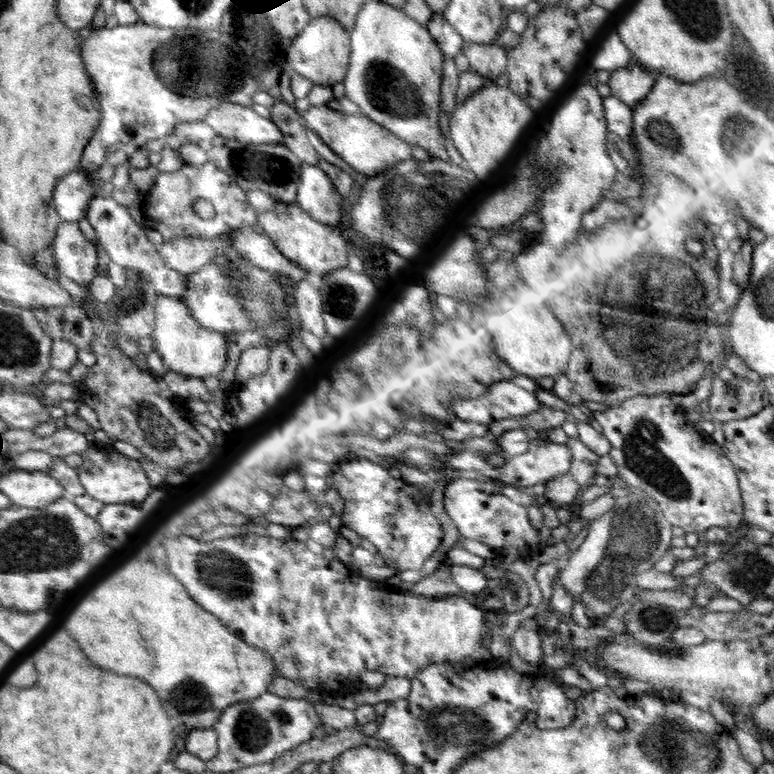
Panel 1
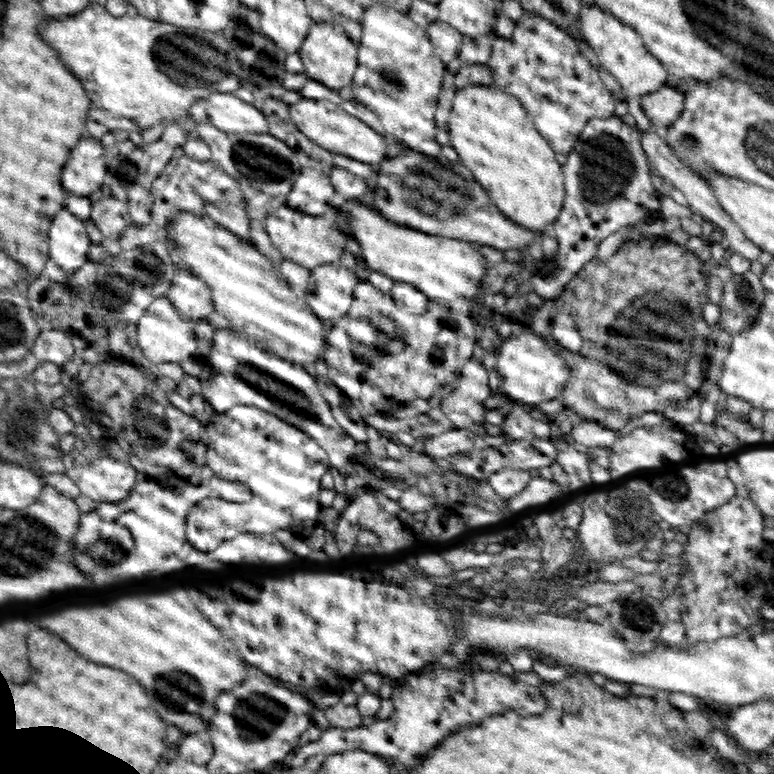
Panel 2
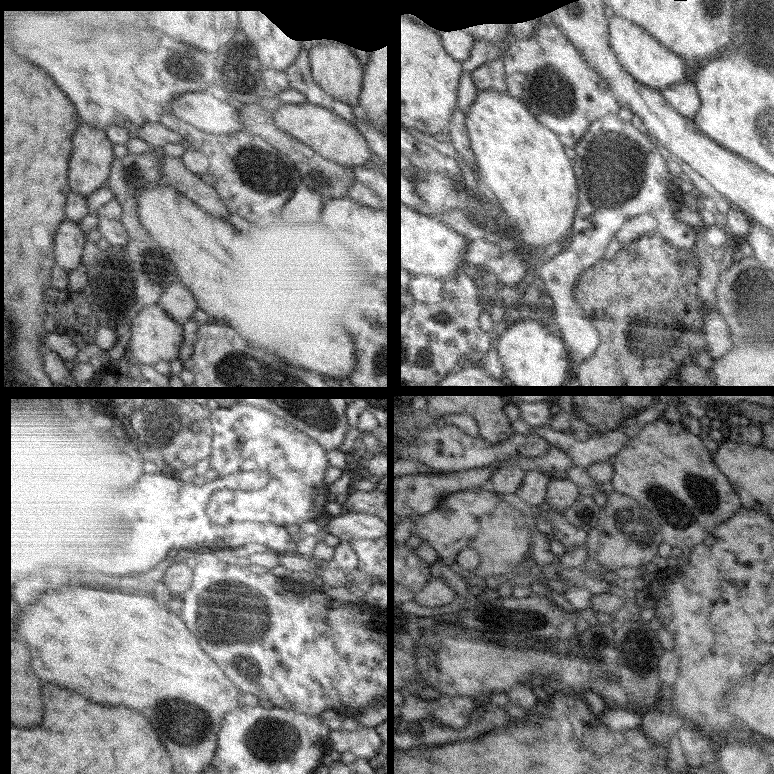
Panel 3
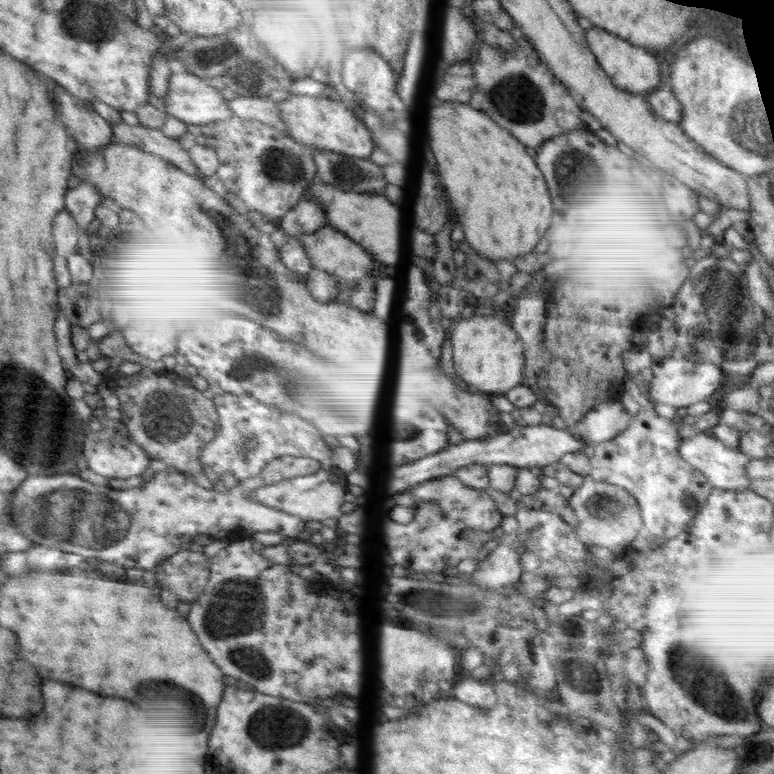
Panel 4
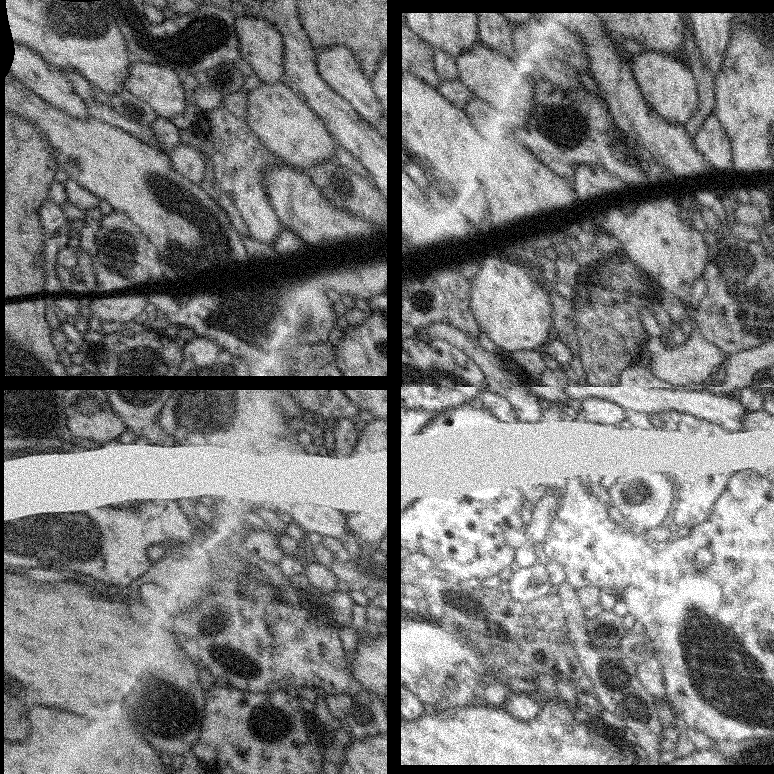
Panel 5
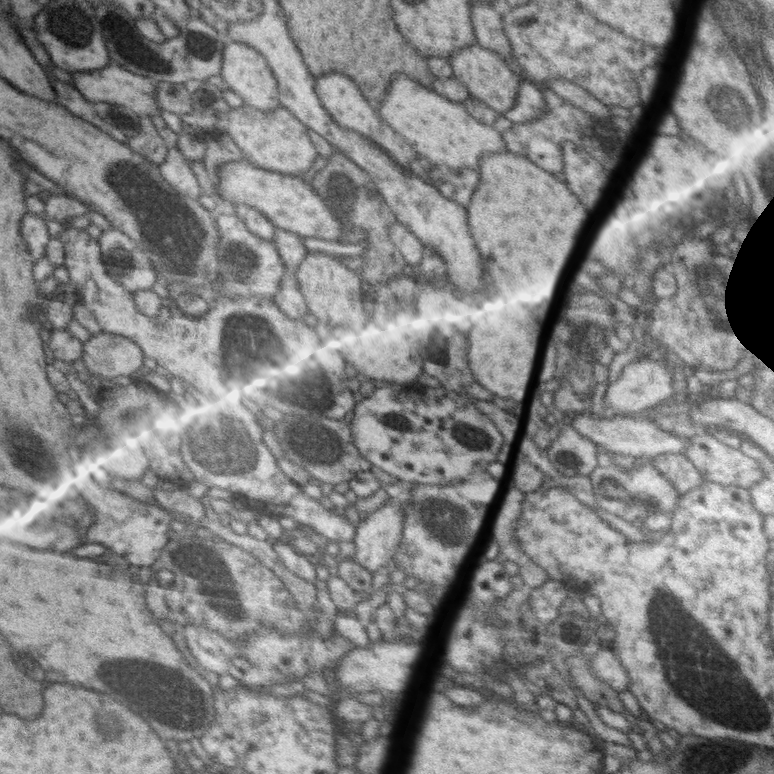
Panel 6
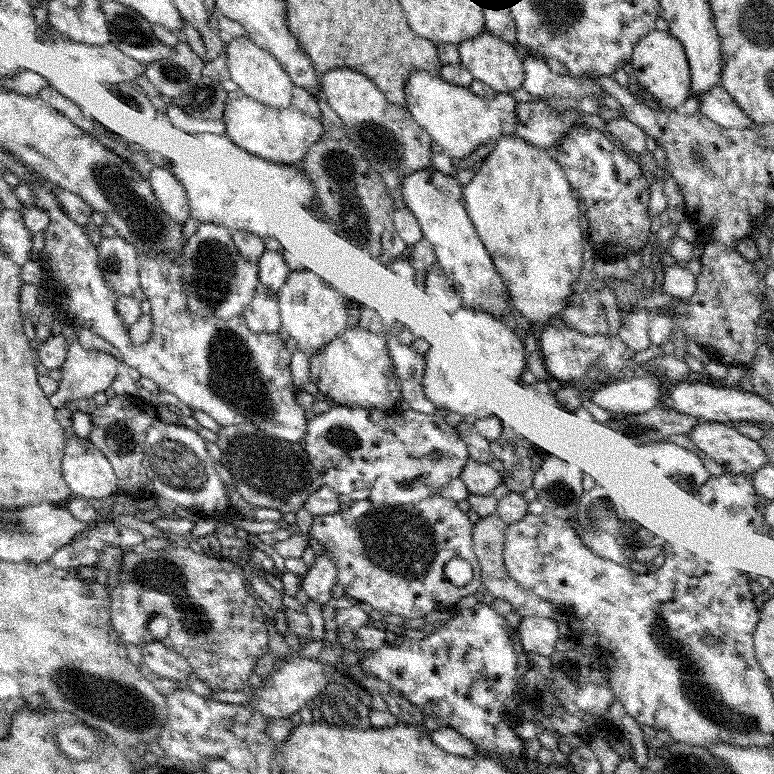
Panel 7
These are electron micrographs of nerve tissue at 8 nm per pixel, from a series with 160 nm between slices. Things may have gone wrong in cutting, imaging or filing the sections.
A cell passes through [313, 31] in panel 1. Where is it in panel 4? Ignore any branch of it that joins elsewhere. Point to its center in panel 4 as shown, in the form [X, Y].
[364, 71]

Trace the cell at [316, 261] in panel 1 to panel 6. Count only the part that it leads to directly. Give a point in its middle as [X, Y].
[333, 293]

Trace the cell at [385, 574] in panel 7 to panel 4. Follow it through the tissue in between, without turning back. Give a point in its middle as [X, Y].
[432, 543]

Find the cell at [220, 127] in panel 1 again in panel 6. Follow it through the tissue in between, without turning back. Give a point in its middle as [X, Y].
[115, 85]

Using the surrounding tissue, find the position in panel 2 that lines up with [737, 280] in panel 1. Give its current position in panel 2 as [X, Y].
[738, 301]

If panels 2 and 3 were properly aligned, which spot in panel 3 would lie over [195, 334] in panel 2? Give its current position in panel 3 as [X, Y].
[196, 334]

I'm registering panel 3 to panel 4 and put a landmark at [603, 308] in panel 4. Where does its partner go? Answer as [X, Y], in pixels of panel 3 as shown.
[635, 308]

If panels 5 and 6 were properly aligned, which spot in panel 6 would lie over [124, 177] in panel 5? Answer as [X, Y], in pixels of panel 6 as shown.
[118, 187]

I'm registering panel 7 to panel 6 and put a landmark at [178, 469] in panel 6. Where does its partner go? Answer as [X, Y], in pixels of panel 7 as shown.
[146, 488]

